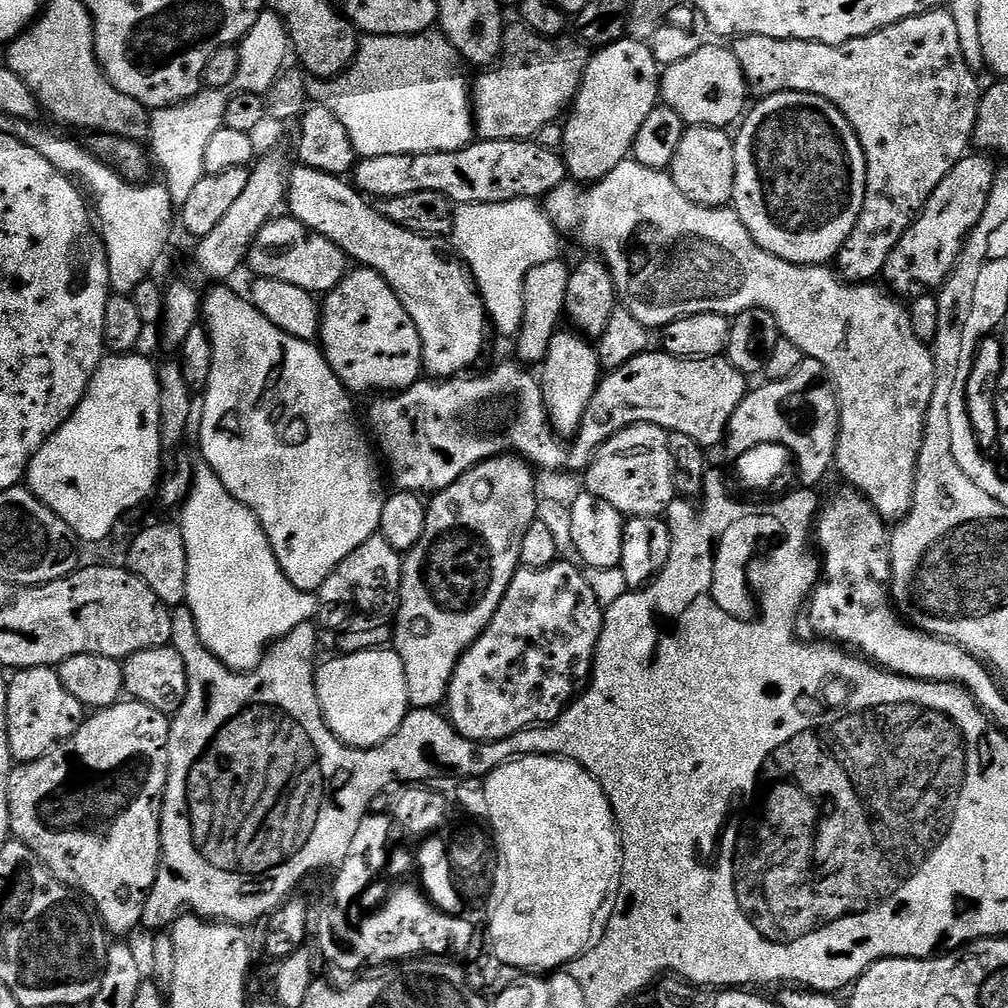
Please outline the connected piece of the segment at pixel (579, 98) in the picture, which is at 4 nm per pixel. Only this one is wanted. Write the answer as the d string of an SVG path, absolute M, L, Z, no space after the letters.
M625 38L616 44L591 53L580 89L566 116L564 124L564 147L562 155L569 177L576 182L598 182L610 170L618 167L623 160L632 155L632 143L642 130L642 122L650 115L650 110L658 106L660 100L661 65L656 63L651 43Z

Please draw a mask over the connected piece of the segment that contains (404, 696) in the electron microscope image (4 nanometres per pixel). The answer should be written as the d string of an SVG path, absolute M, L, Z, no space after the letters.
M392 648L360 650L321 663L316 669L316 693L328 728L352 748L376 748L390 739L411 707L405 667Z

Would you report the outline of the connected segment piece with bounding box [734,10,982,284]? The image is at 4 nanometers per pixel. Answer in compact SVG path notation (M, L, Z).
M951 11L923 12L914 18L906 18L902 22L886 26L882 30L872 32L869 36L854 38L845 44L822 44L818 40L783 40L782 38L766 38L765 36L742 36L735 41L734 51L738 58L738 66L742 66L742 74L748 83L748 91L753 97L763 98L779 92L814 94L821 96L826 102L830 102L844 115L846 122L850 122L866 158L866 170L868 171L866 174L866 194L858 222L854 222L854 230L841 246L840 253L837 254L834 261L834 268L841 281L846 284L866 284L875 281L877 279L875 276L879 277L883 273L894 246L898 246L898 242L902 242L902 234L906 234L906 230L910 230L912 223L923 212L930 194L934 194L934 190L938 190L938 182L942 182L942 178L946 178L946 174L950 174L950 170L954 170L957 162L969 155L970 152L972 132L976 129L976 119L980 109L982 87L980 88L979 82L976 81L979 80L977 73L972 72L966 58L962 58L962 46L958 42L958 29Z

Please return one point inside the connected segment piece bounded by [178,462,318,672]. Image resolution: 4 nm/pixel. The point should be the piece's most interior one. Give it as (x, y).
(242, 602)

